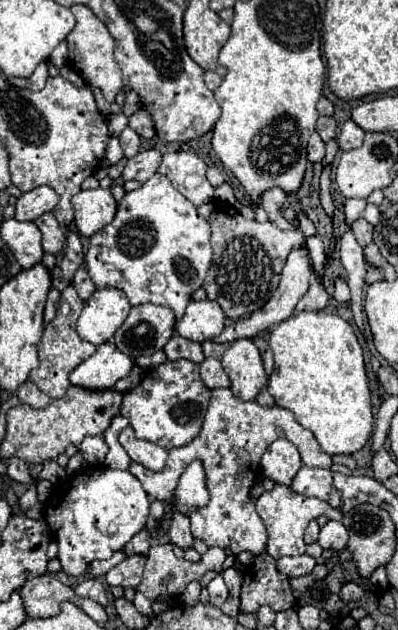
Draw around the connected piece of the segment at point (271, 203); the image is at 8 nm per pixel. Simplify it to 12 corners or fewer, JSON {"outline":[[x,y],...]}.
{"outline":[[269,188],[261,194],[261,206],[269,220],[281,230],[293,230],[279,210],[287,200],[281,188]]}

